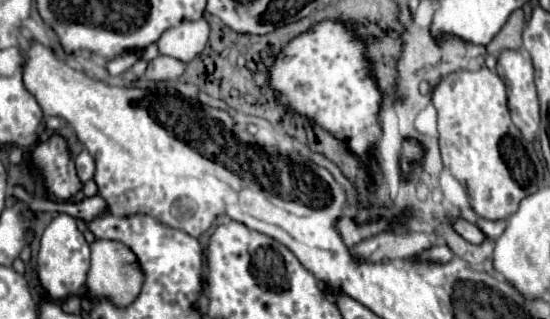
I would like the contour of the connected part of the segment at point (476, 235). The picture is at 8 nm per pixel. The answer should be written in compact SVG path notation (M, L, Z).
M457 219L457 223L455 223L455 231L457 231L463 239L467 239L469 243L475 243L475 245L487 241L487 235L485 235L477 225L473 225L473 223L465 221L465 219Z

